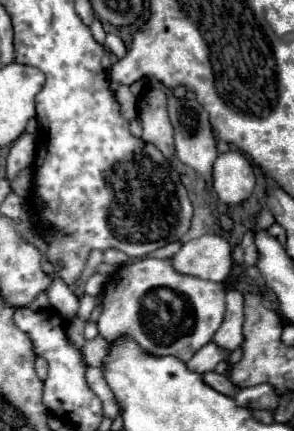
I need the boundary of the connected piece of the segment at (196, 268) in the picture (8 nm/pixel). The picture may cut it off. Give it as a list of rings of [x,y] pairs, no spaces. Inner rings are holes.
[[[206,234],[186,242],[172,258],[178,272],[212,282],[224,282],[232,270],[232,248],[216,234]]]

